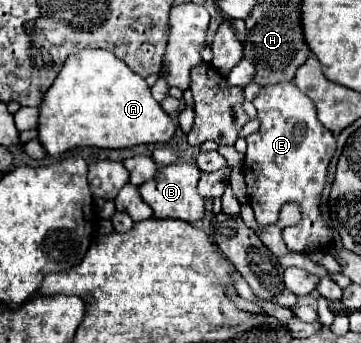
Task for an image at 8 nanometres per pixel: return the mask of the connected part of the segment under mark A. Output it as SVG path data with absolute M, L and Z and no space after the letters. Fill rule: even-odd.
M81 49L67 57L53 85L47 89L39 105L37 133L39 143L45 147L45 151L53 157L59 157L75 147L125 149L141 143L167 143L175 133L175 123L153 99L145 79L135 75L123 61L119 61L105 49Z

